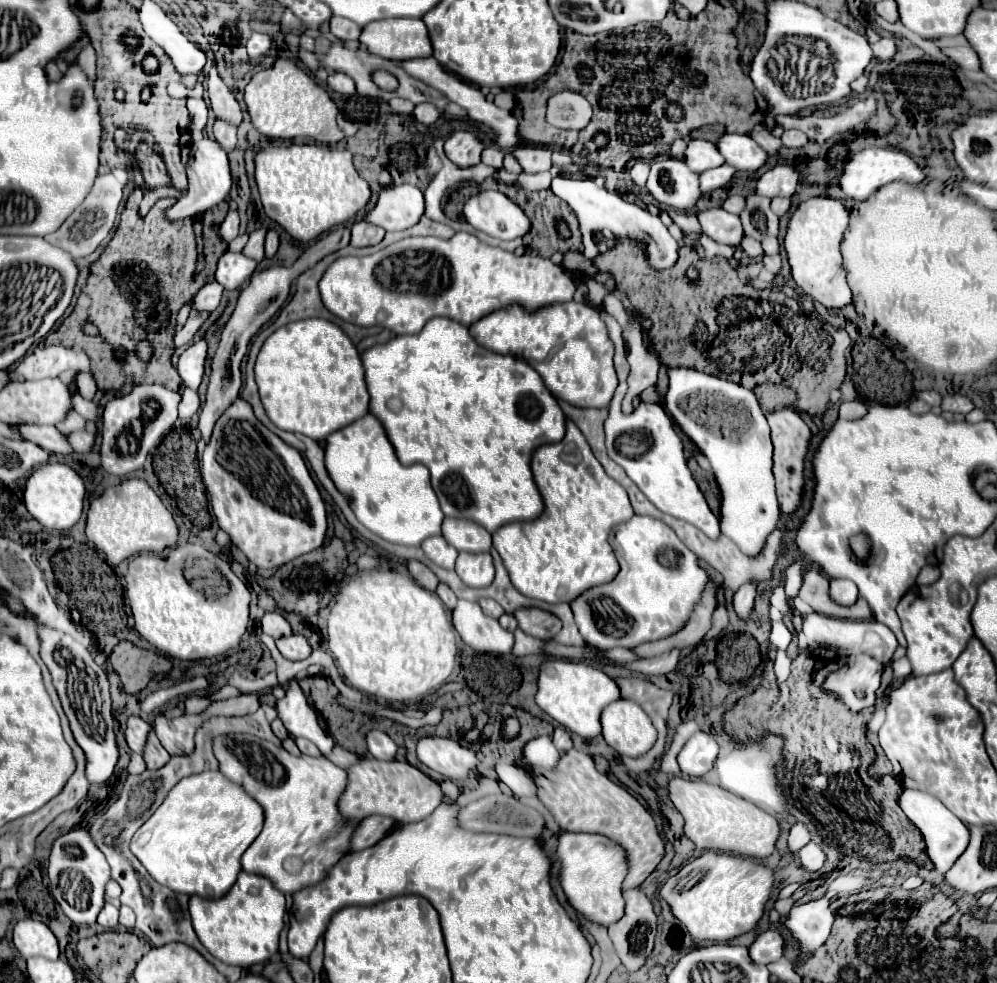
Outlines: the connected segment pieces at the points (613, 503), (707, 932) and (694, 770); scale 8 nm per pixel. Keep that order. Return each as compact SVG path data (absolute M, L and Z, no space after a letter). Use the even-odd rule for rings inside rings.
M566 419L566 437L560 443L534 451L532 473L544 497L544 513L534 521L500 527L492 535L494 547L522 595L546 603L572 603L582 591L608 583L618 573L608 537L614 525L634 515L634 509L626 489L606 475L572 419Z
M708 851L700 859L684 865L678 875L670 877L662 889L660 897L668 901L676 919L680 919L690 935L698 941L730 941L738 935L752 931L764 915L766 901L770 899L774 889L774 871L766 865L754 863L746 857L726 855ZM692 871L702 873L702 881L698 881L692 889L678 889L680 879L690 875Z
M698 731L688 739L678 755L680 771L688 777L704 777L712 769L716 755L718 743L714 741L714 737L710 733Z

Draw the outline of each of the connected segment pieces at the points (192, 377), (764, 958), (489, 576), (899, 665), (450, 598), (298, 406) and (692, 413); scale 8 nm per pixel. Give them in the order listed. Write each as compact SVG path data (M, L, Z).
M200 339L198 343L190 345L178 359L178 375L182 377L184 391L198 391L204 377L204 363L208 357L208 343Z
M768 929L756 937L756 941L750 945L750 957L754 963L768 965L772 961L778 961L784 953L784 937L778 929Z
M460 553L456 559L456 573L470 587L488 587L494 579L494 565L490 553Z
M906 657L902 659L896 659L894 661L894 677L900 677L900 679L906 679L910 675L910 661Z
M440 583L438 585L438 595L442 597L442 601L444 601L444 605L448 607L448 609L454 609L456 607L456 595L454 595L454 591L448 587L448 585L444 585L444 583Z
M302 319L288 323L274 331L262 345L256 359L256 383L260 389L260 399L270 421L284 431L302 433L314 441L326 439L330 433L350 425L368 413L370 393L364 381L364 365L358 349L350 337L332 321L326 319Z
M670 367L668 379L666 409L712 463L722 493L722 535L730 537L744 555L760 555L768 535L778 527L780 509L776 489L766 473L762 473L766 471L762 467L772 467L772 441L754 393L742 385L694 369Z

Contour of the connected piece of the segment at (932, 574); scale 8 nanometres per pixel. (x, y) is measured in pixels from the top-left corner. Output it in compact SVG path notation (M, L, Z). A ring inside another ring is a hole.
M924 567L916 579L916 585L930 585L930 583L936 583L940 579L940 569L938 567Z

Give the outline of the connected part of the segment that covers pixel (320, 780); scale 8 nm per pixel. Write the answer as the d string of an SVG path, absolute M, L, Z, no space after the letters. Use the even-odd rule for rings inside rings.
M220 735L214 739L214 755L220 761L220 771L230 781L242 785L252 799L256 799L264 809L264 829L256 837L256 841L242 855L242 869L246 873L262 875L272 881L272 885L284 895L294 895L300 889L316 885L324 881L328 869L334 867L346 853L350 853L350 839L358 829L356 819L346 819L338 811L338 799L346 789L346 771L336 767L324 755L312 757L301 755L294 757L282 747L274 747L270 741L252 737L252 735L236 735L234 739Z

